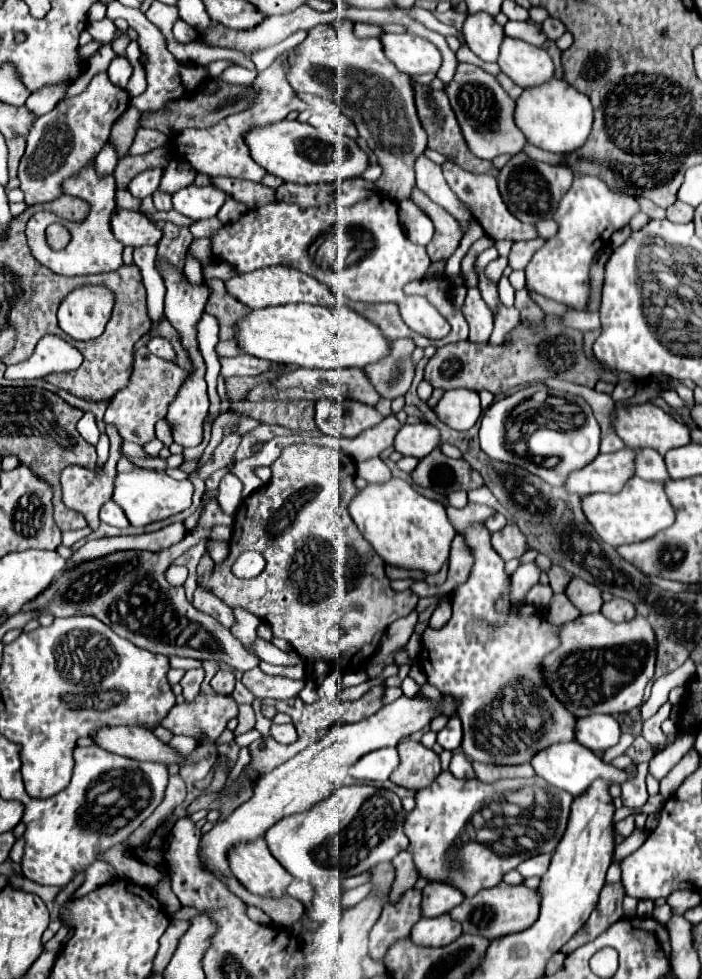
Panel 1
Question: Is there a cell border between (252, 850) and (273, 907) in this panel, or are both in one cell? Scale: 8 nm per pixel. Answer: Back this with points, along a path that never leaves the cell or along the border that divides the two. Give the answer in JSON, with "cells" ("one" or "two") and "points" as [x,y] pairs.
{"cells":"two","points":[[231,875],[235,876],[243,884],[243,887],[245,889],[248,889],[251,893],[255,893],[255,895],[275,899],[287,895]]}

